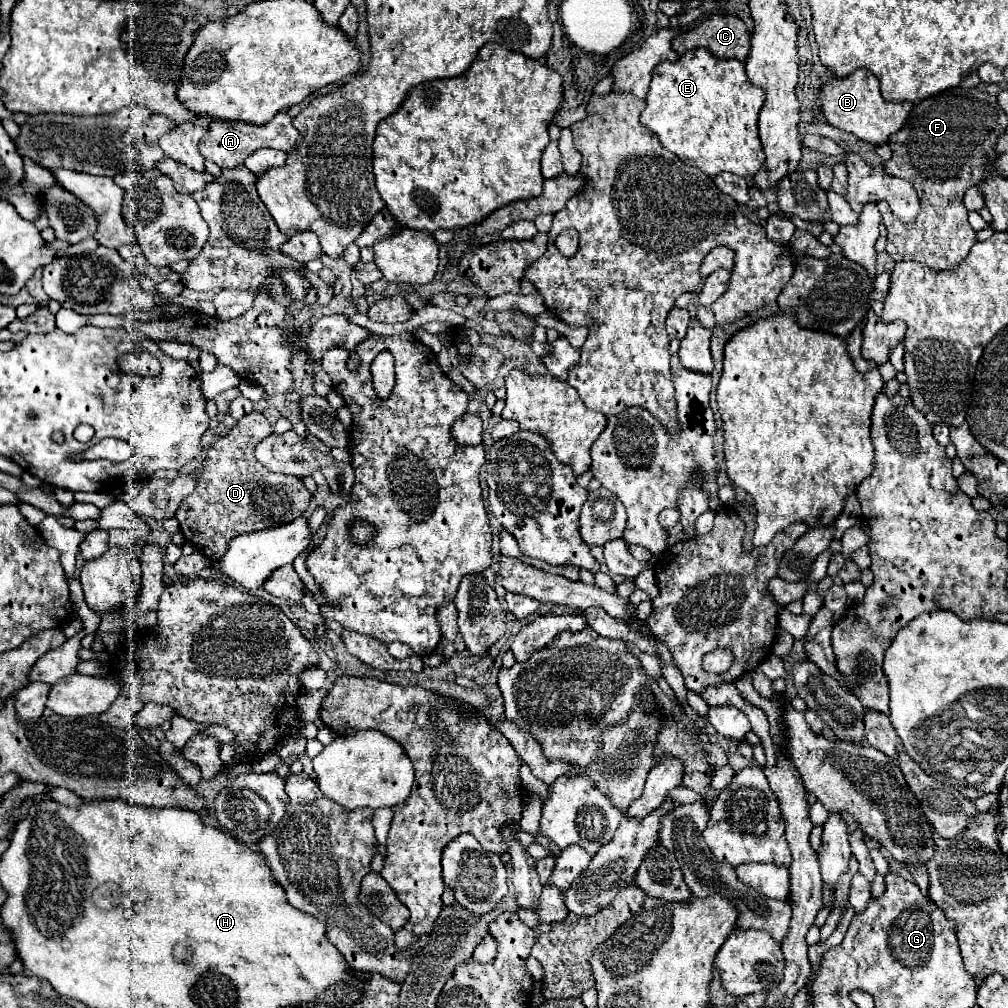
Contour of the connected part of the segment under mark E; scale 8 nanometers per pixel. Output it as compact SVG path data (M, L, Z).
M698 47L684 53L674 63L660 63L652 71L652 83L646 97L646 109L642 111L642 125L658 135L662 145L672 151L680 161L702 169L708 177L716 177L724 171L732 171L740 177L752 177L764 165L766 157L762 153L758 137L758 113L766 101L762 89L752 87L744 63L738 59L716 59L706 49Z

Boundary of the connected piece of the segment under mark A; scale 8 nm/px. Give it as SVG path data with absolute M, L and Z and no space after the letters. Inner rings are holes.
M288 111L278 113L270 123L266 125L252 125L252 123L242 123L242 121L210 121L210 131L208 135L200 141L198 149L200 153L214 161L216 165L224 167L238 167L244 163L244 159L254 153L260 147L272 147L272 149L280 149L280 151L290 151L294 141L298 139L298 129L292 125L292 117L288 115Z

